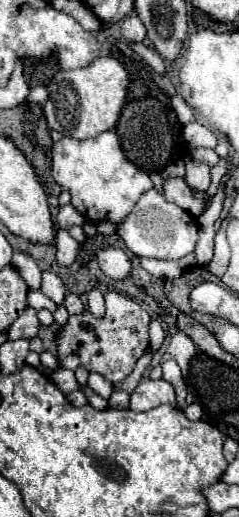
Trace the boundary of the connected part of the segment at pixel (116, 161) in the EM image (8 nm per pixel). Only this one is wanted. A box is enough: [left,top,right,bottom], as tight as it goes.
[51,130,153,224]

